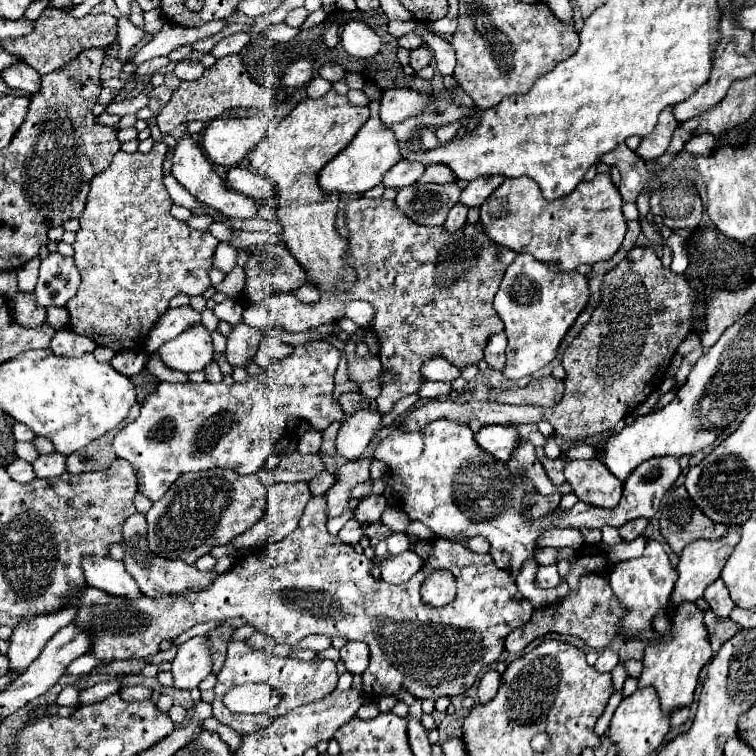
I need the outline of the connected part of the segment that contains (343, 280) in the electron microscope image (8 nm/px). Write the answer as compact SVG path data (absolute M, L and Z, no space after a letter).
M330 91L322 99L302 101L274 131L270 131L250 153L250 167L270 177L276 183L276 203L278 203L278 223L284 227L282 237L284 245L296 255L298 263L306 269L308 281L318 285L320 291L346 289L354 275L352 269L344 263L344 251L348 247L346 239L336 233L334 219L338 211L336 193L326 193L318 185L320 169L338 155L348 143L350 137L368 121L370 109L350 105L346 97Z

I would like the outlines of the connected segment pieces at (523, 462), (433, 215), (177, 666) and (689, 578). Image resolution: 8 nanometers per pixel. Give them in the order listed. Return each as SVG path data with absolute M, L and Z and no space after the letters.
M526 439L520 441L520 445L516 447L514 453L516 455L512 455L512 459L508 461L512 477L516 477L516 479L530 479L540 495L550 495L550 493L556 493L556 491L562 493L562 495L566 495L566 493L572 491L568 483L564 483L562 487L556 487L548 479L542 463L536 459L534 445L530 441L526 441Z
M414 183L398 189L394 203L408 219L412 219L418 225L442 225L458 197L460 189L456 183Z
M194 637L180 645L176 659L172 661L174 687L194 689L212 671L212 659L208 653L206 637Z
M732 525L728 527L728 535L724 539L700 539L694 541L690 545L684 547L682 555L680 555L680 563L678 563L678 581L672 593L672 603L680 603L680 601L696 601L704 595L706 585L710 585L712 581L716 581L720 577L720 571L724 567L724 563L728 561L730 553L734 551L736 543L740 541L740 525Z

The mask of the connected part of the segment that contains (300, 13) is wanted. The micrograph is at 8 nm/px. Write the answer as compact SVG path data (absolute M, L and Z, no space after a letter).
M298 7L298 9L290 11L290 13L286 15L286 19L284 19L284 21L286 21L290 27L300 27L300 25L306 21L306 17L308 17L306 7Z

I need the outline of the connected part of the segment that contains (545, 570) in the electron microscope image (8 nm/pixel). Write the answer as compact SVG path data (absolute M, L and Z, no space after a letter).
M544 565L540 567L538 575L536 575L536 583L544 589L550 589L550 587L556 587L558 583L562 583L562 577L556 569L556 565Z

